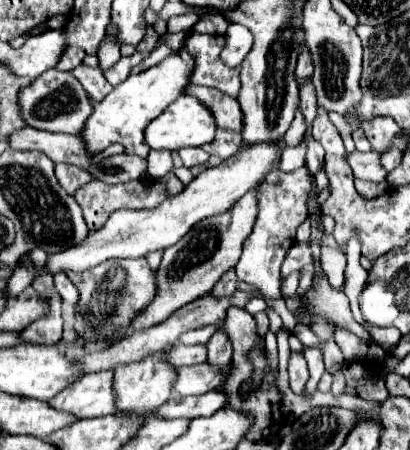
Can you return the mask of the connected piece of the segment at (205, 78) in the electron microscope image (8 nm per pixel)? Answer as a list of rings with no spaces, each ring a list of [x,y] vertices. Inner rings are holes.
[[[190,32],[184,42],[184,48],[194,56],[194,70],[190,82],[200,86],[212,86],[232,98],[238,98],[240,70],[230,68],[222,62],[220,52],[224,50],[224,46],[226,42],[223,35]]]

